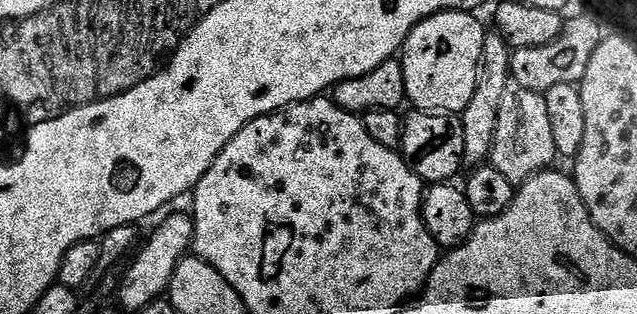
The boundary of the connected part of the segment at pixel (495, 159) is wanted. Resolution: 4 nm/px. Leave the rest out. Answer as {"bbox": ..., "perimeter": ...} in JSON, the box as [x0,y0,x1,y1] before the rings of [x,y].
{"bbox":[490,81,557,184],"perimeter":[[[508,81],[506,92],[502,95],[502,105],[498,108],[498,128],[494,132],[490,165],[498,168],[506,180],[519,184],[526,181],[529,174],[551,167],[555,163],[552,161],[557,161],[557,158],[544,95]]]}

